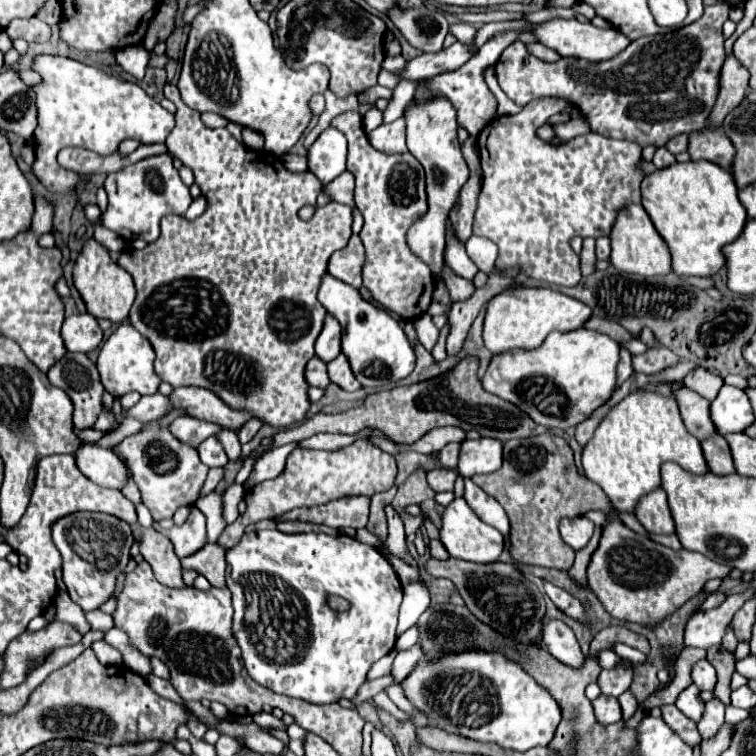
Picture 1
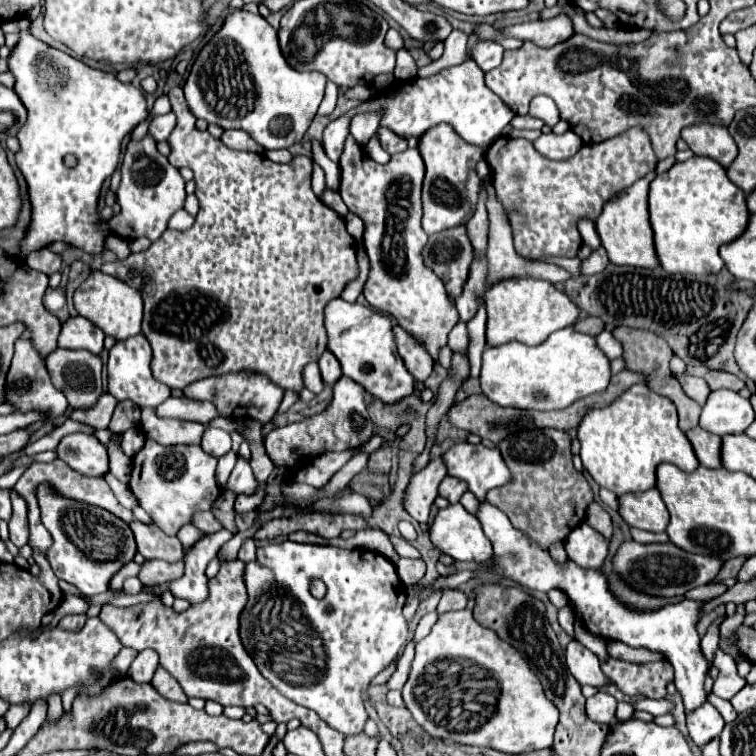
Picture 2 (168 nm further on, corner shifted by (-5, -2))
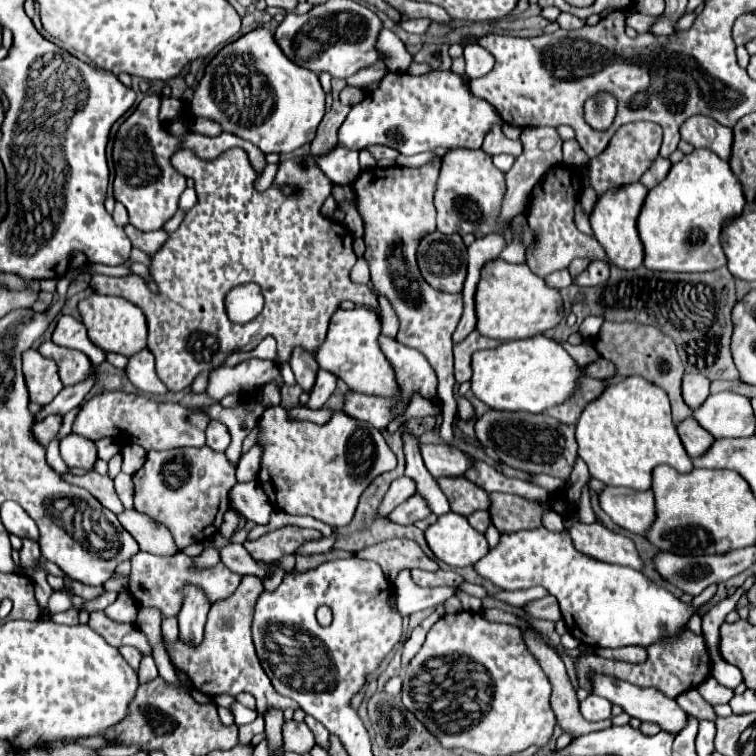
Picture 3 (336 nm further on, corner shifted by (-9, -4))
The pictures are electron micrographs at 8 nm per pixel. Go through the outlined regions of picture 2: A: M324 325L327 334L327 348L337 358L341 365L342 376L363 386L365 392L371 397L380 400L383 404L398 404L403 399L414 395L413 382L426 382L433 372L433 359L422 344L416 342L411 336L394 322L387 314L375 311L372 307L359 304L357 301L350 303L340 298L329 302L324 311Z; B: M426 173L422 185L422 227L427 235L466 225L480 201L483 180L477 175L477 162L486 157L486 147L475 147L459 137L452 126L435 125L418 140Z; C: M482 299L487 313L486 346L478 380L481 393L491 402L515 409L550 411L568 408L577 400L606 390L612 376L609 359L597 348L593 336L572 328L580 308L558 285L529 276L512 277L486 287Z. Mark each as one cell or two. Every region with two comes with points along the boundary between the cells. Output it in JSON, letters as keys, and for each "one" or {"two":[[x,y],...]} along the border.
{"A":{"two":[[394,322],[391,331],[396,351],[406,365],[413,381]]},"B":"one","C":{"two":[[571,327],[559,328],[534,345],[517,340],[486,345]]}}

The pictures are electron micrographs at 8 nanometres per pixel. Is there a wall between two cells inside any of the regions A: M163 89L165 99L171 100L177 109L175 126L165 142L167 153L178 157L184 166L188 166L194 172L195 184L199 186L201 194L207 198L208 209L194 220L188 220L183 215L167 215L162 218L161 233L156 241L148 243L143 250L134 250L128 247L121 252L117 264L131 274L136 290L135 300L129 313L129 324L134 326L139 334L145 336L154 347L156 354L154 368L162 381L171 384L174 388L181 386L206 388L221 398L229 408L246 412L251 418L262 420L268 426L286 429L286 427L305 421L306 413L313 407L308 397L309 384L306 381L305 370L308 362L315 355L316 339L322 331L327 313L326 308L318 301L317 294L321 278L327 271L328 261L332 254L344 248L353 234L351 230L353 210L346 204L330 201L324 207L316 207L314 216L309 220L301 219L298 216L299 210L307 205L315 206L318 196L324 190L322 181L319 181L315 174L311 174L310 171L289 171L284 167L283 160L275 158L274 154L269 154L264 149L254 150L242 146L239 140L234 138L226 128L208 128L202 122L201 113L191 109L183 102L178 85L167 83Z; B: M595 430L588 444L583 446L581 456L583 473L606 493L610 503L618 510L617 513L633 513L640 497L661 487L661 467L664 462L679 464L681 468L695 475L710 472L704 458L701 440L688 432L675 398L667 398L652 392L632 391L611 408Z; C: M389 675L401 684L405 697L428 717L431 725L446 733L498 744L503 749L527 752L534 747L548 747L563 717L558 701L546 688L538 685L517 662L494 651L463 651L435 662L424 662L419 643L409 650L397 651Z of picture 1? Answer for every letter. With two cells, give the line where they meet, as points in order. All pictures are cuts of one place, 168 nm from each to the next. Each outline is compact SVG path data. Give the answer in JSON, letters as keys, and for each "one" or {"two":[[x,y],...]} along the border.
{"A":"one","B":"one","C":{"two":[[423,661],[411,672],[401,683]]}}

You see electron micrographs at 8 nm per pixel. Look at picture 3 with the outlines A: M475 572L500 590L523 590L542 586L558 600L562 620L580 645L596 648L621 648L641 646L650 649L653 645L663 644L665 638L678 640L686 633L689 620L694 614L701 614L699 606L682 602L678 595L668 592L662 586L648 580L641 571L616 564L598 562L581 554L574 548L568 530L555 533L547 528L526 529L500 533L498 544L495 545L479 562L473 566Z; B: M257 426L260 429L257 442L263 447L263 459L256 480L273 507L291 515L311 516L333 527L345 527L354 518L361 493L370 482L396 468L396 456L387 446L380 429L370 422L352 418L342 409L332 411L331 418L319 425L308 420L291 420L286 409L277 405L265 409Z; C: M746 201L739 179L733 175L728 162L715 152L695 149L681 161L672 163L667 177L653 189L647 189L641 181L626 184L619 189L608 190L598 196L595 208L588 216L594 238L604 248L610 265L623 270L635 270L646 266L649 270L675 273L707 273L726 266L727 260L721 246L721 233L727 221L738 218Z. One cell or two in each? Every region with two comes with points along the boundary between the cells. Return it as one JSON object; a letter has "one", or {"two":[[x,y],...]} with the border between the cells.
{"A":"one","B":"one","C":{"two":[[649,189],[636,220],[636,229],[644,247],[642,265]]}}

